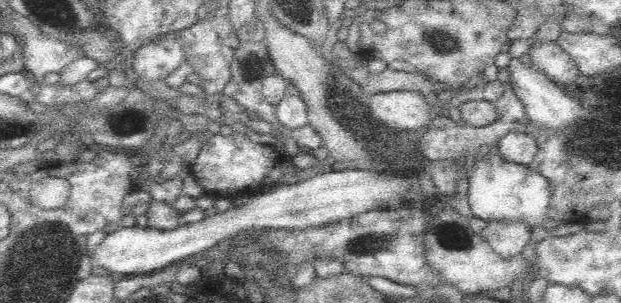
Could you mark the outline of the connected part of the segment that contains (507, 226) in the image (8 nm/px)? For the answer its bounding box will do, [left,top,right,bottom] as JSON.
[480,219,537,258]

